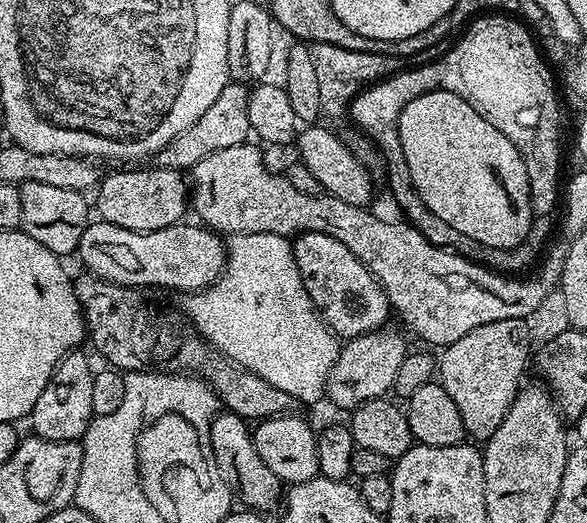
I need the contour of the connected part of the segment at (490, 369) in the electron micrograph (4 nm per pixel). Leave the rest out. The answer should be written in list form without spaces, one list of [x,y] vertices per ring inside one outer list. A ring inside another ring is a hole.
[[[522,320],[486,322],[486,326],[462,334],[458,342],[447,345],[441,351],[444,353],[439,353],[438,383],[454,398],[454,406],[458,406],[458,414],[462,414],[465,433],[473,441],[486,442],[492,437],[520,392],[525,379],[524,367],[530,364],[528,326]]]

